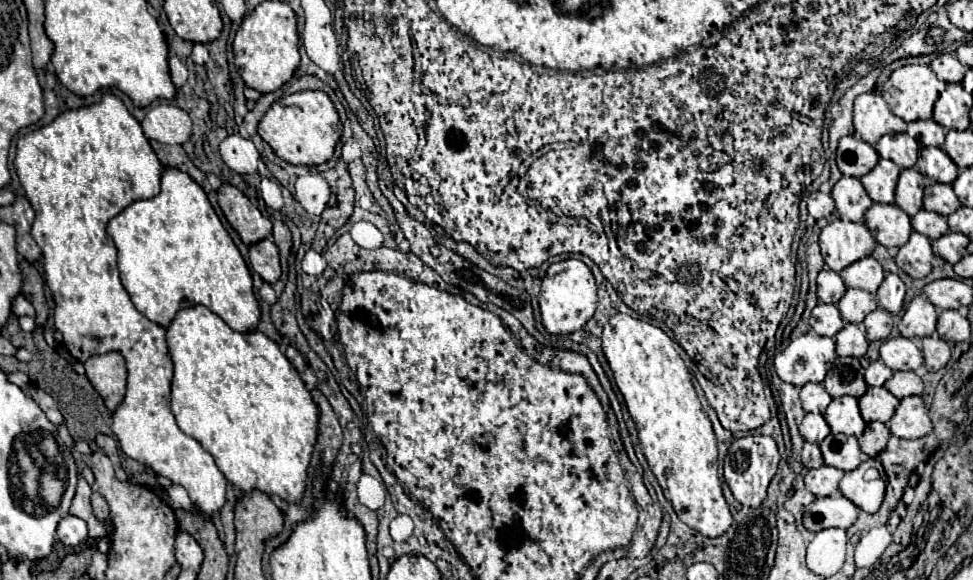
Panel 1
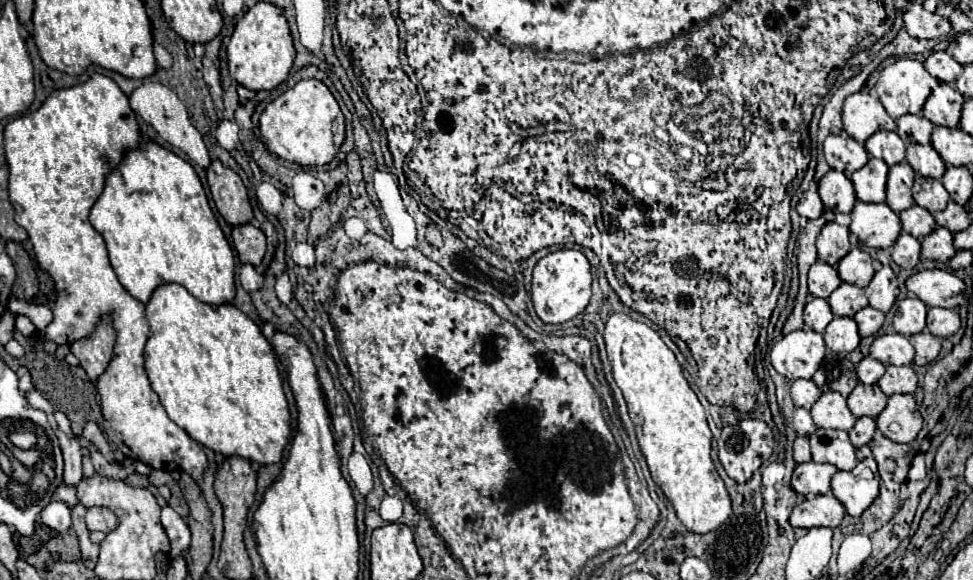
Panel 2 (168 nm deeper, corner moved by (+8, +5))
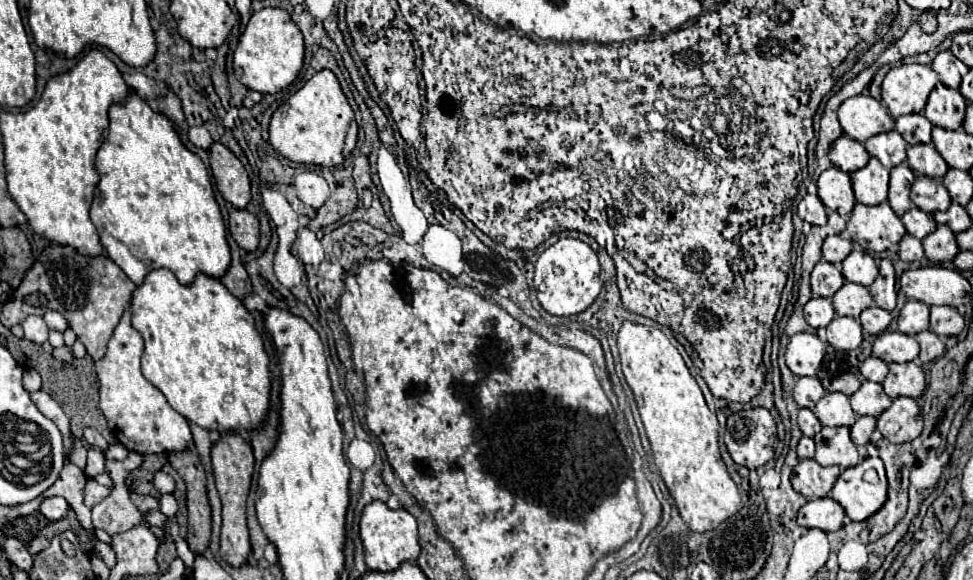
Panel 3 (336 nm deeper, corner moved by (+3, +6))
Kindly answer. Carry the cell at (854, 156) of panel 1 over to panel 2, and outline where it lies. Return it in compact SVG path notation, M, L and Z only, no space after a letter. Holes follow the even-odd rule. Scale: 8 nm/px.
M829 135L823 141L823 153L827 165L835 171L845 173L847 177L869 161L869 153L865 151L865 147L855 139L843 135Z

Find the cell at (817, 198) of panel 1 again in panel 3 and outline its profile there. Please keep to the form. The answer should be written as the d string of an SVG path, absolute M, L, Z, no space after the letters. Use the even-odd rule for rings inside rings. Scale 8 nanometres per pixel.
M806 194L798 204L798 216L810 224L826 224L826 208L816 194Z

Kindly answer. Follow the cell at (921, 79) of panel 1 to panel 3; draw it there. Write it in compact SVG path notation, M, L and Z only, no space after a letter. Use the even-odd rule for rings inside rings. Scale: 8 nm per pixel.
M902 64L892 68L882 82L882 100L894 118L920 112L928 94L938 84L938 74L924 64Z

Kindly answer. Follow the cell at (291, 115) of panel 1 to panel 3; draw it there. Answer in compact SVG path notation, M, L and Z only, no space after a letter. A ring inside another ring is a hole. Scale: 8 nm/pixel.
M320 70L296 94L278 106L272 114L268 132L272 148L292 162L338 166L356 146L358 124L336 76L330 70Z

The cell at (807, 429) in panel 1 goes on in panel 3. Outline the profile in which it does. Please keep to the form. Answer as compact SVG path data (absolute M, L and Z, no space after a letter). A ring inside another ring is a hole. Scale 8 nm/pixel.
M802 408L802 410L798 412L798 426L800 426L800 430L802 430L804 436L814 436L814 434L818 434L818 432L822 430L820 420L818 420L818 418L814 416L814 412L808 410L808 408Z

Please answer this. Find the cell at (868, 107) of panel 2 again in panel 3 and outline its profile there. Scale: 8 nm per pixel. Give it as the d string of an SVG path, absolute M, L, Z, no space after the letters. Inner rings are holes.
M868 94L848 98L838 110L838 120L844 134L858 142L866 142L876 134L890 132L896 126L888 108Z

